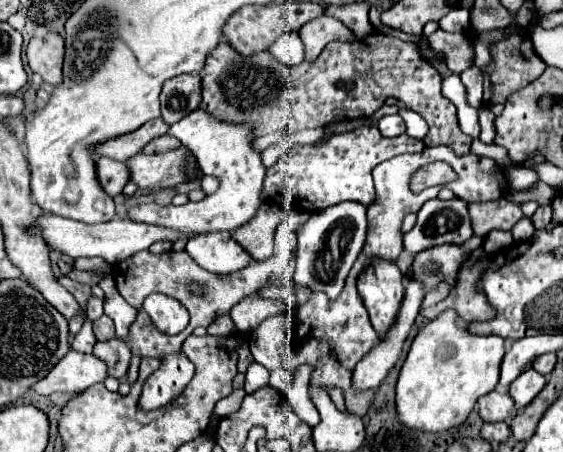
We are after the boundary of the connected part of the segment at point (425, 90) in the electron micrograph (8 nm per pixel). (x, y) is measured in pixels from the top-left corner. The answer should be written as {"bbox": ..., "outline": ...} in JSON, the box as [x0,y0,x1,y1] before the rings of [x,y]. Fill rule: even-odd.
{"bbox":[201,31,473,157],"outline":[[[377,31],[357,41],[333,41],[315,63],[301,63],[293,69],[277,65],[267,51],[241,57],[221,41],[205,59],[203,71],[201,109],[223,121],[257,123],[257,137],[269,133],[275,125],[301,131],[369,117],[387,97],[395,97],[427,121],[429,133],[423,139],[427,145],[447,145],[457,157],[463,157],[473,141],[461,133],[455,105],[441,95],[441,75],[421,57],[419,45]]]}

